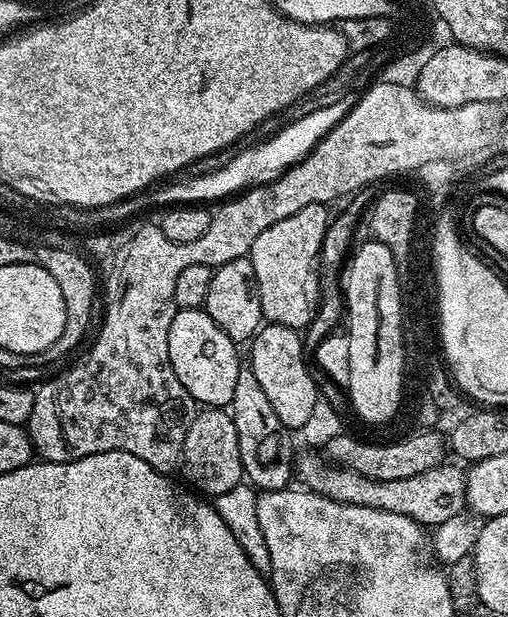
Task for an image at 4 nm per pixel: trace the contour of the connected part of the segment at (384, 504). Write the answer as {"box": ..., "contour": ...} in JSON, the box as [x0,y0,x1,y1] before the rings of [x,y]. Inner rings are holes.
{"box":[297,454,467,529],"contour":[[[300,454],[297,459],[297,479],[303,482],[300,484],[306,490],[315,491],[333,501],[401,513],[423,524],[427,529],[440,527],[445,521],[449,521],[449,517],[464,514],[467,507],[467,477],[462,466],[459,468],[440,465],[425,469],[425,473],[417,473],[414,477],[401,477],[401,481],[377,481],[348,467],[340,467],[328,461],[322,454],[305,454],[309,455]]]}

